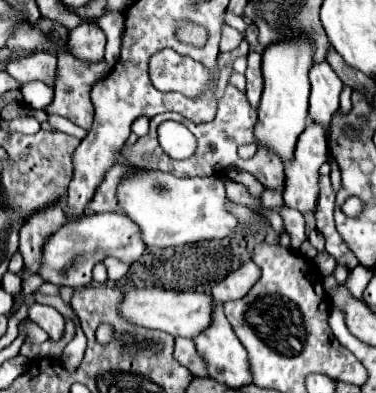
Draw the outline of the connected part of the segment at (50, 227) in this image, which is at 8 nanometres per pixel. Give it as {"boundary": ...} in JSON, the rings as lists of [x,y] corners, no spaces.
{"boundary":[[[51,204],[47,210],[35,214],[29,218],[21,228],[21,244],[19,252],[25,260],[25,270],[31,274],[39,274],[37,268],[41,268],[41,246],[45,246],[45,240],[53,236],[61,224],[67,222],[67,216],[63,214],[59,204]]]}

